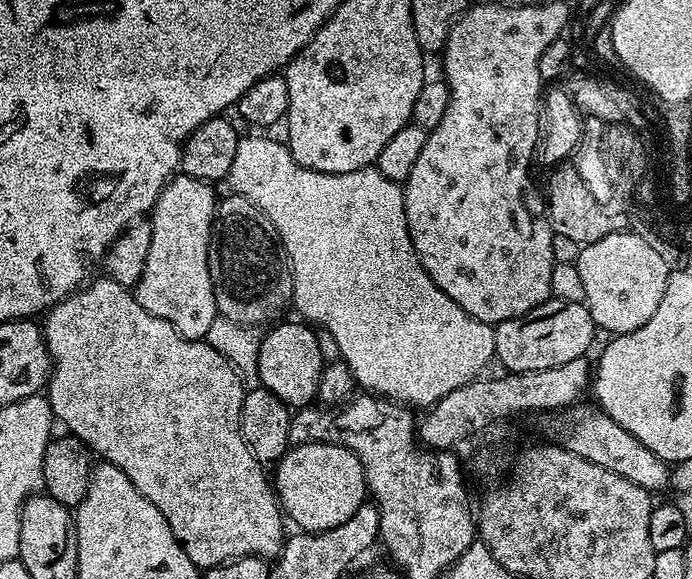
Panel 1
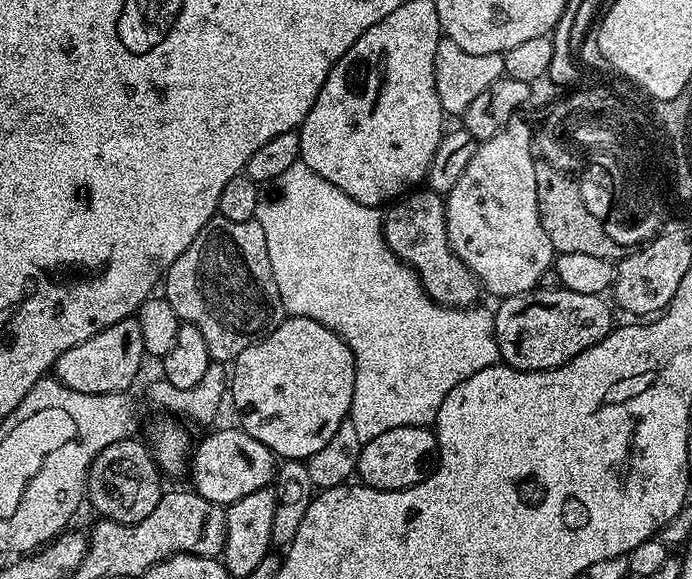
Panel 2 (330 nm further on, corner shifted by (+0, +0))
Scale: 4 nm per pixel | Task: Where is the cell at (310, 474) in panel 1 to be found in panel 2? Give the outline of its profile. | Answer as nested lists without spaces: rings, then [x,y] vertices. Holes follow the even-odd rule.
[[[398,426],[378,434],[378,438],[363,441],[363,448],[357,460],[355,475],[359,483],[378,490],[402,490],[421,484],[432,471],[438,459],[436,433],[431,427]]]

